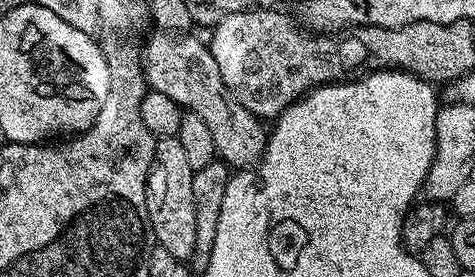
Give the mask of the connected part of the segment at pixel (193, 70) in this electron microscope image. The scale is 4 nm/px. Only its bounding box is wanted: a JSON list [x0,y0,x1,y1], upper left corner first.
[143,34,266,169]

